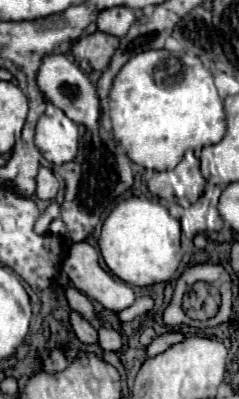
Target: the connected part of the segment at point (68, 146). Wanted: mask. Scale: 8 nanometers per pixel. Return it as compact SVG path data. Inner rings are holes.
M48 102L46 112L36 124L36 146L42 156L54 166L74 160L79 144L78 125L74 124L60 108Z

